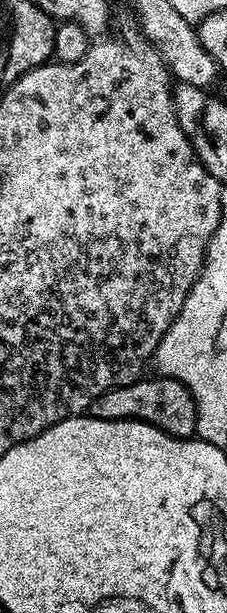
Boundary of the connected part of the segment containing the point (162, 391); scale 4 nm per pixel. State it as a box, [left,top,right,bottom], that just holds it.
[94,375,196,438]

